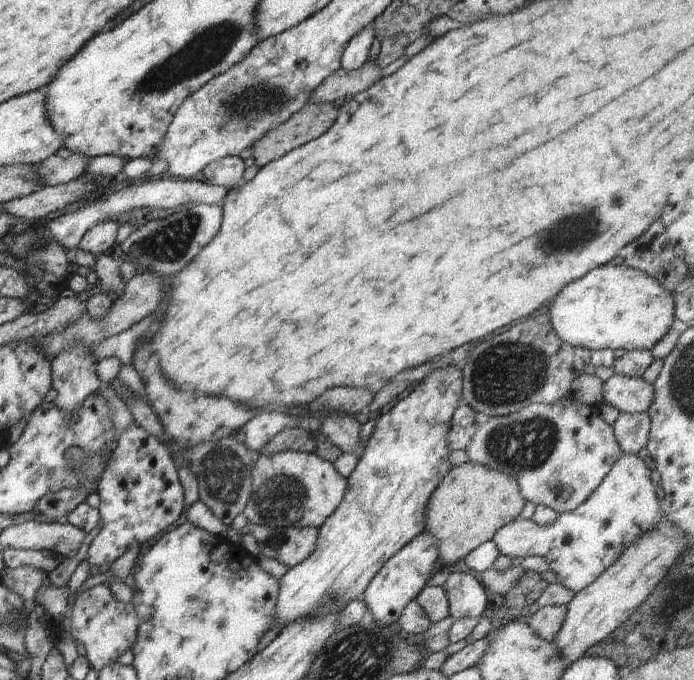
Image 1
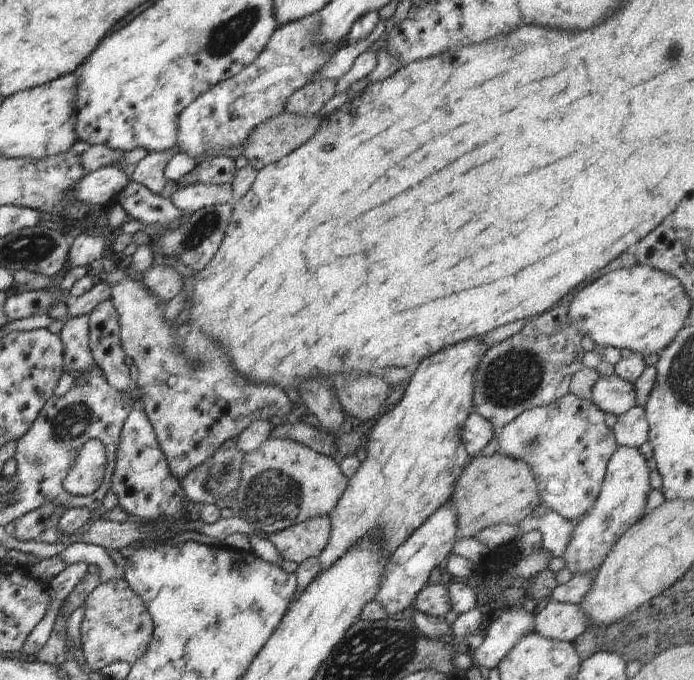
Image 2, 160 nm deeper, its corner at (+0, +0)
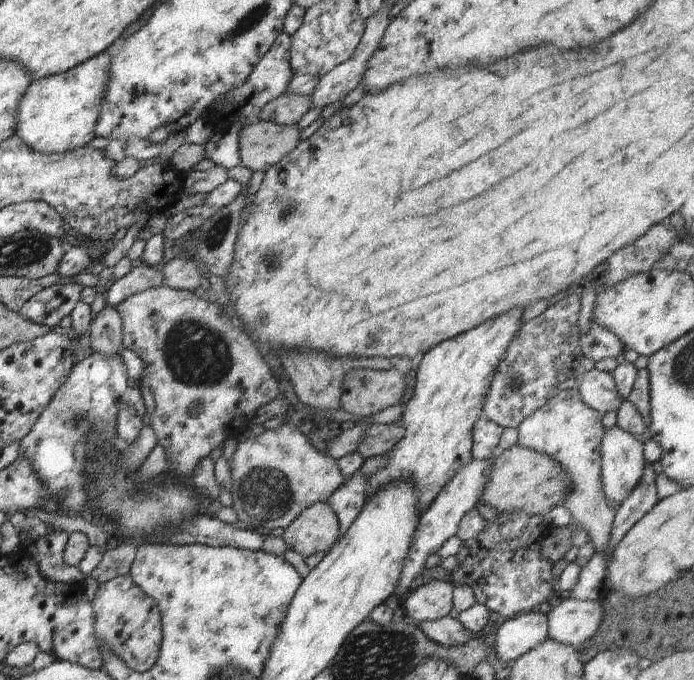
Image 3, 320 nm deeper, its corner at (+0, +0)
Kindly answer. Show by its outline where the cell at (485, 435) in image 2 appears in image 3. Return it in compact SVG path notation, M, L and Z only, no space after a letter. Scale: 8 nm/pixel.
M481 418L472 426L472 456L476 460L490 460L496 456L495 449L501 442L504 429L498 424Z

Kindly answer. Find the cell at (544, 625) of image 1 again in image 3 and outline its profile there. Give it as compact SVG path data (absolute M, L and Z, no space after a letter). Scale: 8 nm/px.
M562 595L562 602L546 615L548 639L574 648L584 644L602 624L599 601L582 601Z

